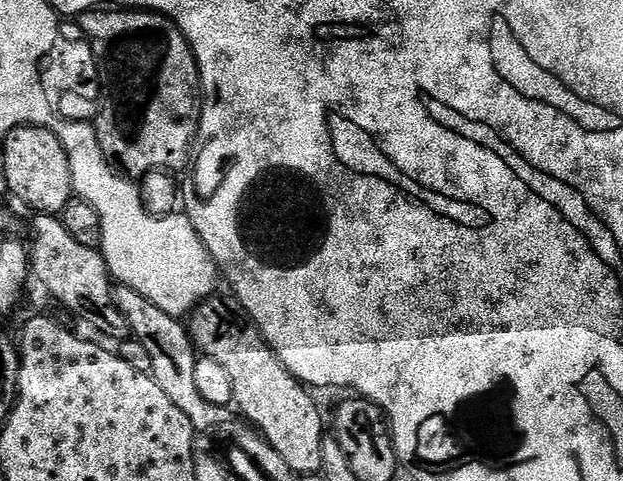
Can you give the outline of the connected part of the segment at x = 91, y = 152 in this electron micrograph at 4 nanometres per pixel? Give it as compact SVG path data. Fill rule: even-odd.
M66 123L63 126L63 129L57 130L57 134L62 140L62 146L70 164L70 184L73 192L89 203L100 219L102 232L100 252L106 260L106 267L111 278L119 286L126 286L138 292L144 299L150 300L156 307L174 318L189 314L198 302L211 296L217 290L214 288L217 287L218 281L220 285L218 264L204 247L189 216L178 211L173 211L166 216L154 216L147 213L143 208L135 182L127 179L121 172L115 171L106 160L106 156L102 154L93 124Z

